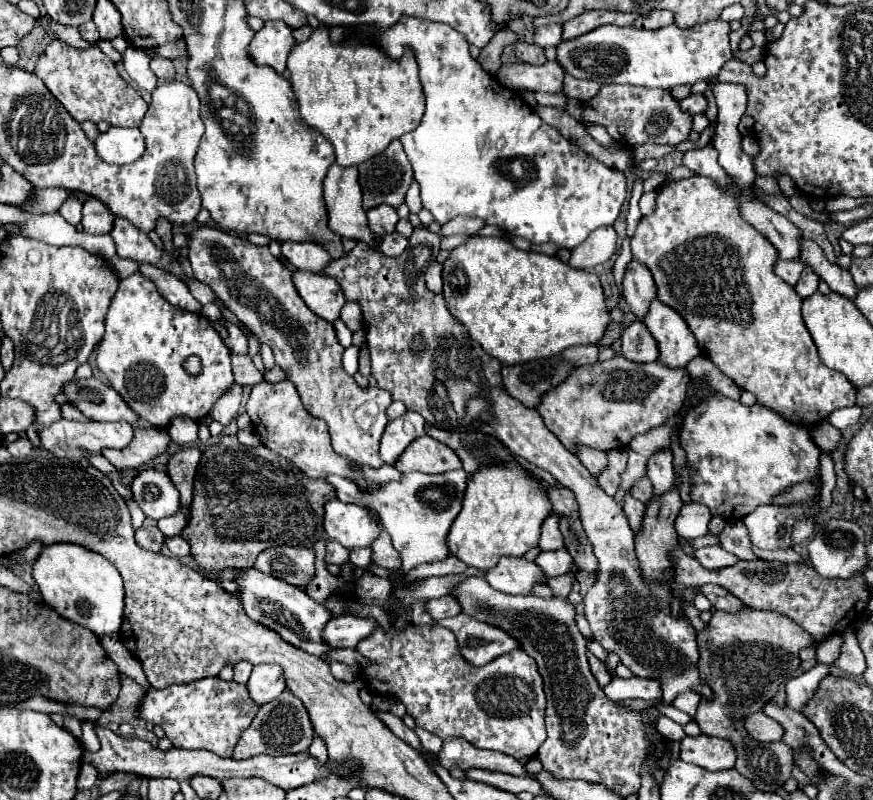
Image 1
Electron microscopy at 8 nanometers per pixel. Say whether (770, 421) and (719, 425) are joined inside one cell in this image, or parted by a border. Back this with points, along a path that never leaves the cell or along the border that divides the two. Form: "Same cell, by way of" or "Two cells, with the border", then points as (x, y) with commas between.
Same cell, by way of (724, 435)

